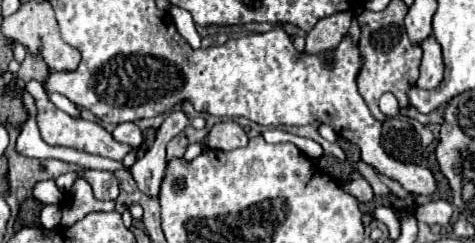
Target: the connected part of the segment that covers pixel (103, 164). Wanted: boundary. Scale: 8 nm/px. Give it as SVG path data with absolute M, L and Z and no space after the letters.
M24 91L24 105L28 109L28 121L22 127L18 139L16 139L16 153L18 155L28 155L28 157L38 157L38 159L60 159L66 163L74 163L74 165L82 165L88 169L124 169L122 163L116 163L112 159L104 159L98 155L90 155L84 151L76 151L76 149L66 149L66 147L50 147L48 143L44 143L44 139L40 137L38 125L34 121L34 99Z

